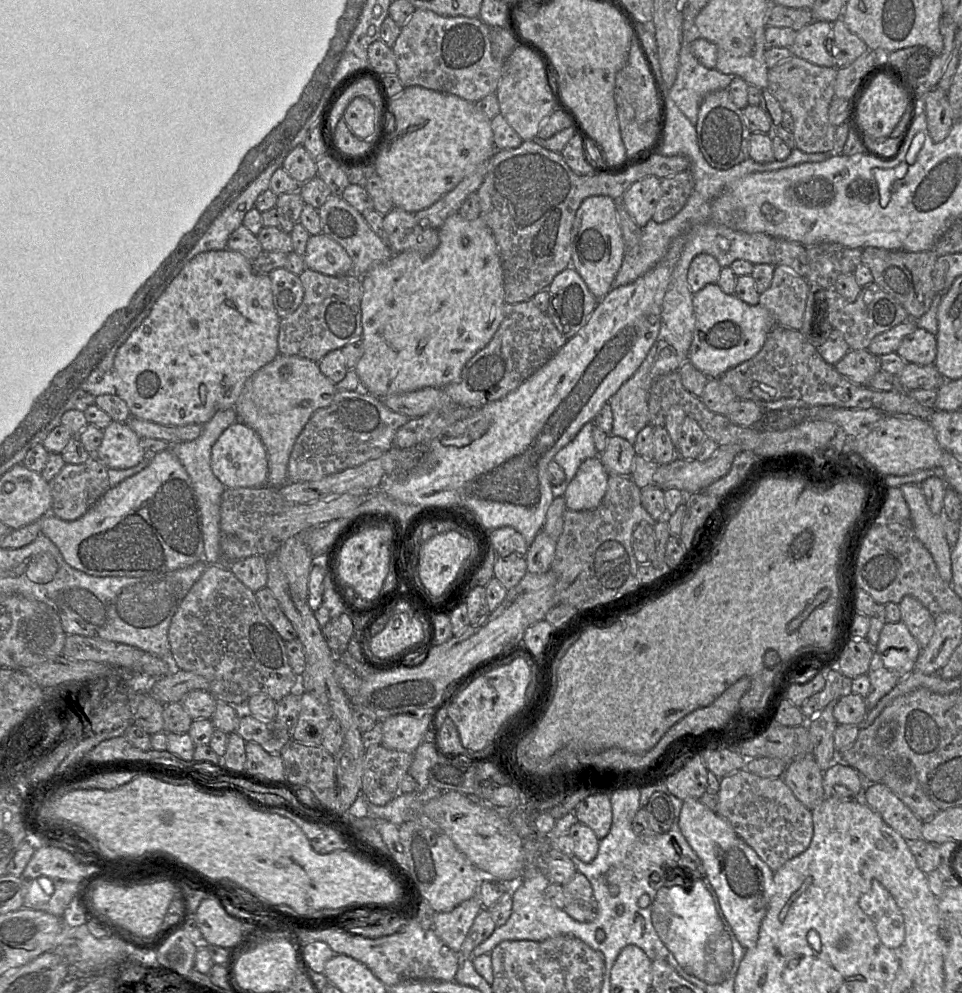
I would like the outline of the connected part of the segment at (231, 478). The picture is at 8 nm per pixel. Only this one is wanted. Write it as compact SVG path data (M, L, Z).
M239 420L230 425L213 445L211 467L226 488L258 488L268 484L268 457L263 441L255 430Z

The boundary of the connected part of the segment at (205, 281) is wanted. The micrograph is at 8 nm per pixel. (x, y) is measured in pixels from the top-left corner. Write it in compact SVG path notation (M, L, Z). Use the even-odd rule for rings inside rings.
M230 249L201 253L190 260L174 278L155 303L150 315L118 349L113 366L113 384L118 395L127 404L131 418L138 418L165 426L180 427L188 424L205 425L217 411L234 408L247 380L279 354L278 336L281 318L273 302L271 279L257 273L253 263L240 252Z

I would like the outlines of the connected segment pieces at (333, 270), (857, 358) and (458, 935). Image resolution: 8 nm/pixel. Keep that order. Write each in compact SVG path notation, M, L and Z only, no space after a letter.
M324 233L310 235L303 259L306 268L325 275L351 273L352 260L346 250Z
M868 349L850 350L834 367L851 382L863 386L869 386L871 379L881 370L879 358Z
M477 894L450 912L435 912L433 930L452 951L459 954L469 929L482 909Z

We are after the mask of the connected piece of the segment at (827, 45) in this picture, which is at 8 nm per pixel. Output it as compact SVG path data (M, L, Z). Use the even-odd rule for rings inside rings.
M813 21L797 32L795 41L790 47L794 56L812 64L836 68L831 53L832 23Z

